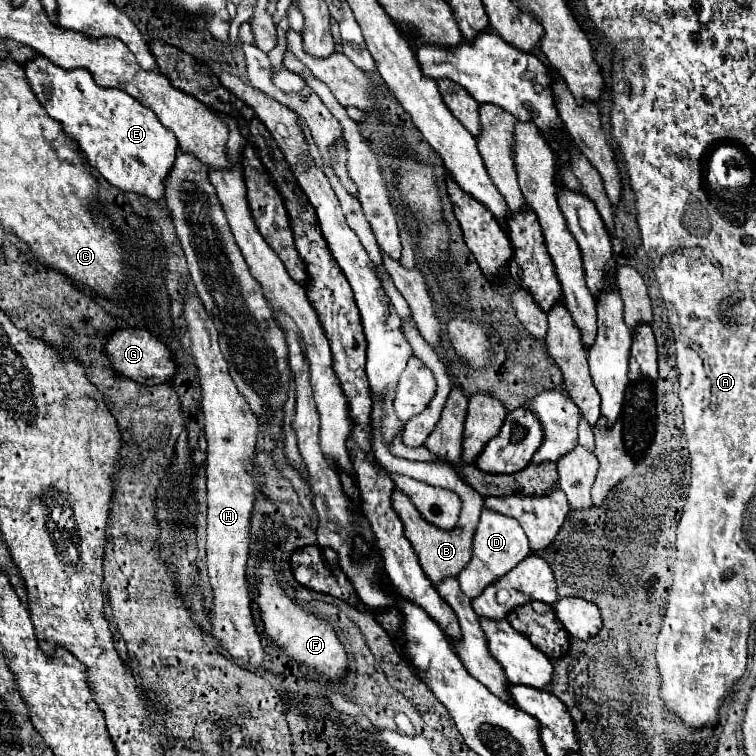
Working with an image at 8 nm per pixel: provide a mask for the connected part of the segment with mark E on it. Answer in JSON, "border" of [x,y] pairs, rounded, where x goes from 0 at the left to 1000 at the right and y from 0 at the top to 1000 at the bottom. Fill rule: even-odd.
{"border":[[[48,73],[37,78],[32,83],[32,94],[53,136],[58,136],[63,152],[79,160],[85,165],[85,173],[103,187],[116,216],[124,224],[130,224],[135,234],[140,234],[151,247],[161,253],[177,253],[204,266],[217,258],[217,242],[233,210],[235,187],[228,173],[214,168],[209,155],[201,149],[201,144],[190,142],[188,136],[183,136],[177,128],[172,128],[161,118],[135,118],[132,112],[127,112],[127,107],[122,104],[122,97],[116,97],[114,91],[95,91],[95,94],[79,91],[71,83],[66,83],[66,78],[61,78],[58,73]]]}

